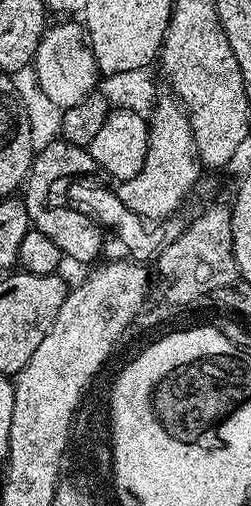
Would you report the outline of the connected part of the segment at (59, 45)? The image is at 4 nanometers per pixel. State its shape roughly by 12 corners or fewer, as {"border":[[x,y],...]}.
{"border":[[51,24],[32,62],[59,110],[100,80],[81,24]]}

